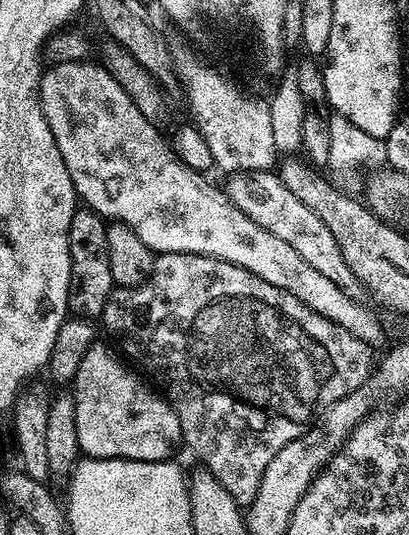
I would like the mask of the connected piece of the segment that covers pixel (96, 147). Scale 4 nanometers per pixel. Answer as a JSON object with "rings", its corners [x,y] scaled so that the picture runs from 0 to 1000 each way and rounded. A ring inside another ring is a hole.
{"rings":[[[171,114],[156,121],[127,121],[95,146],[95,191],[105,202],[110,222],[120,230],[120,245],[130,245],[130,260],[139,267],[139,282],[149,282],[149,297],[159,297],[159,312],[169,320],[169,335],[178,335],[178,350],[183,351],[191,374],[200,378],[210,389],[225,398],[240,398],[254,409],[269,409],[274,415],[293,421],[313,421],[335,439],[335,447],[345,447],[345,454],[355,454],[381,475],[394,473],[482,473],[504,480],[528,480],[543,488],[570,492],[579,499],[599,499],[619,514],[628,514],[638,521],[648,521],[648,529],[667,529],[667,536],[687,536],[687,544],[697,544],[707,551],[716,551],[738,570],[753,574],[775,589],[785,589],[795,596],[804,596],[819,607],[844,611],[844,619],[853,619],[853,626],[873,626],[873,634],[883,634],[897,645],[924,649],[936,637],[936,607],[927,602],[927,593],[914,585],[914,576],[895,578],[885,561],[868,561],[836,542],[824,529],[800,521],[785,514],[773,501],[760,499],[756,492],[746,492],[746,484],[736,480],[716,465],[707,462],[707,454],[697,454],[689,447],[677,447],[658,432],[643,430],[638,424],[619,417],[606,402],[599,402],[577,387],[555,368],[553,361],[535,346],[513,346],[504,338],[506,331],[494,321],[467,316],[447,303],[438,288],[423,277],[421,265],[396,256],[391,236],[377,234],[364,222],[355,222],[355,215],[345,215],[345,207],[335,207],[335,200],[325,193],[325,185],[315,185],[315,178],[306,178],[306,170],[296,170],[296,163],[286,155],[286,148],[276,148],[276,140],[267,140],[267,133],[254,129],[240,118],[213,121],[203,114]]]}

